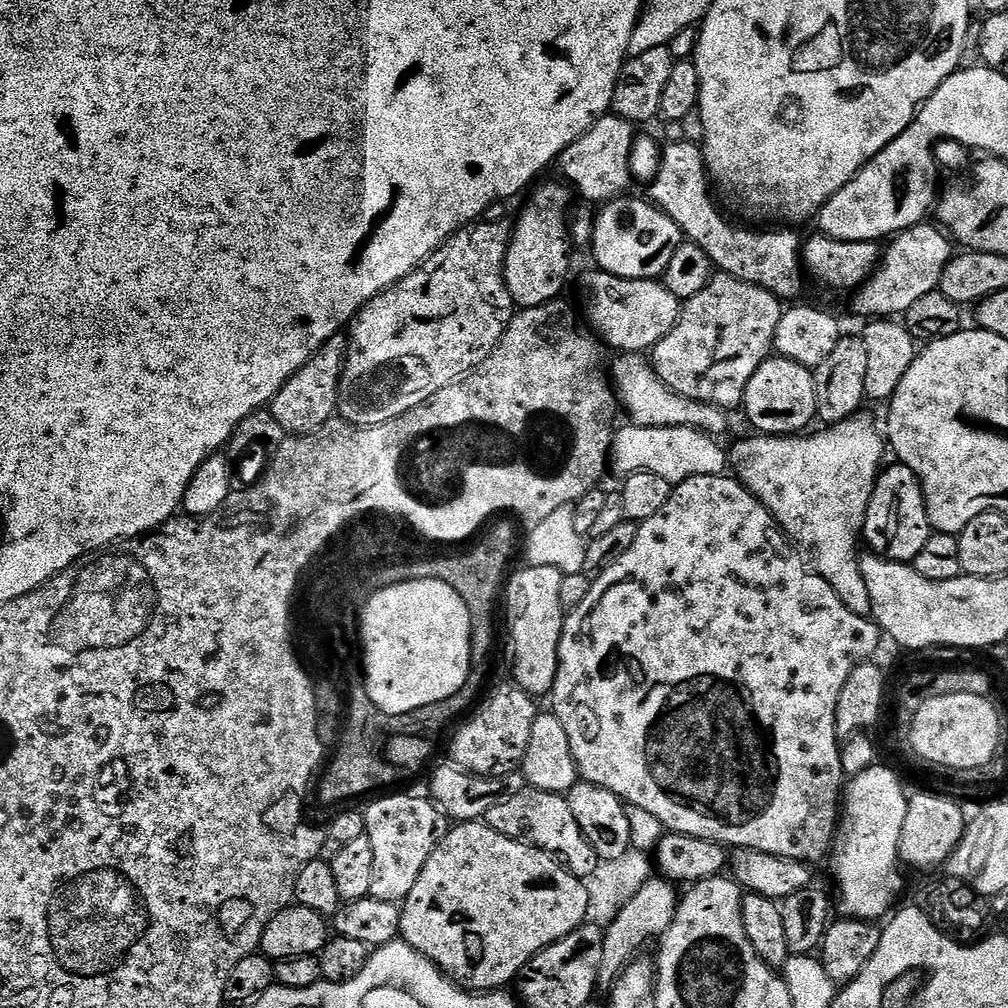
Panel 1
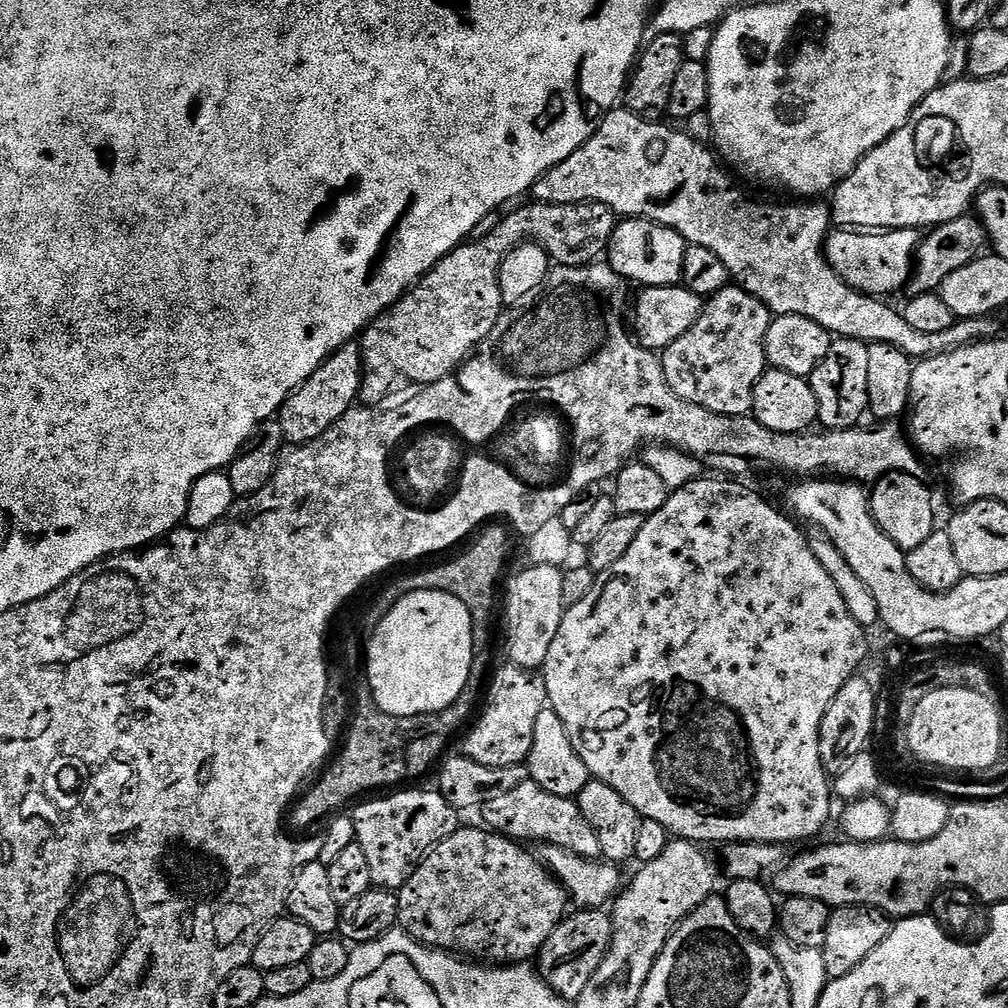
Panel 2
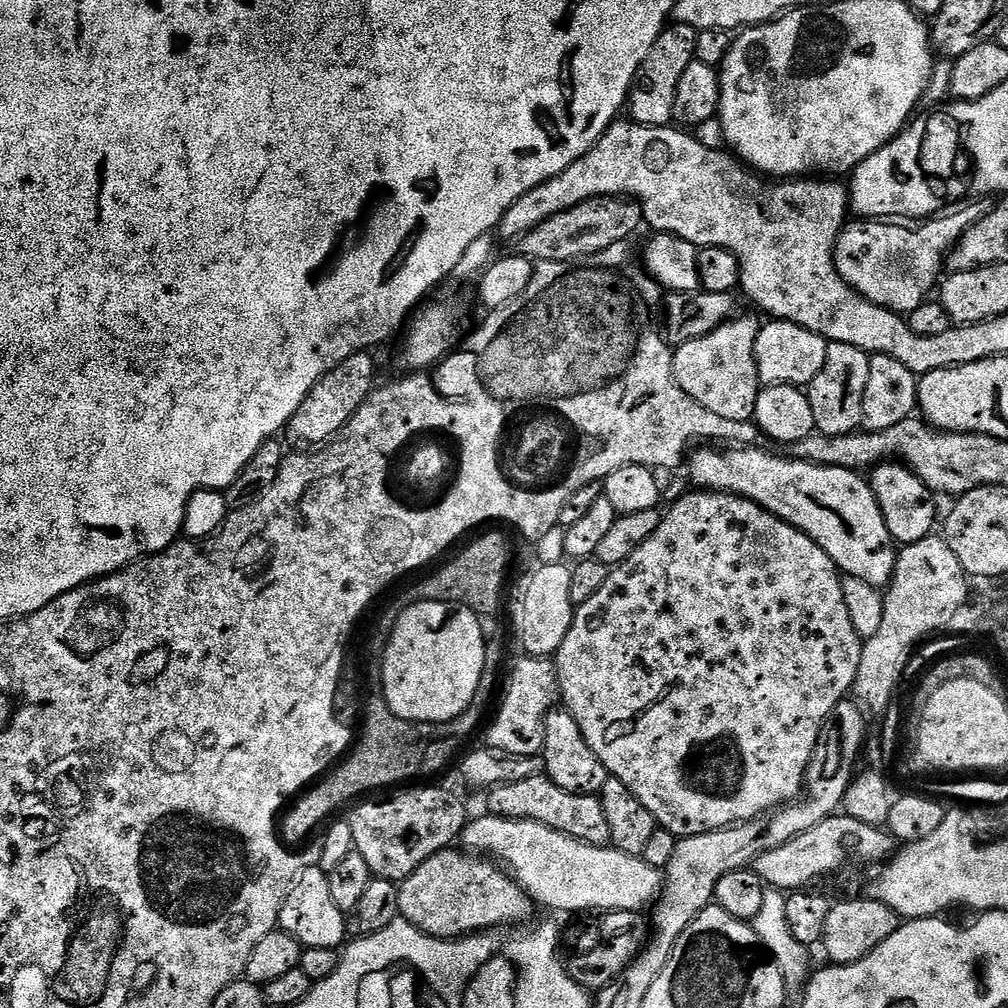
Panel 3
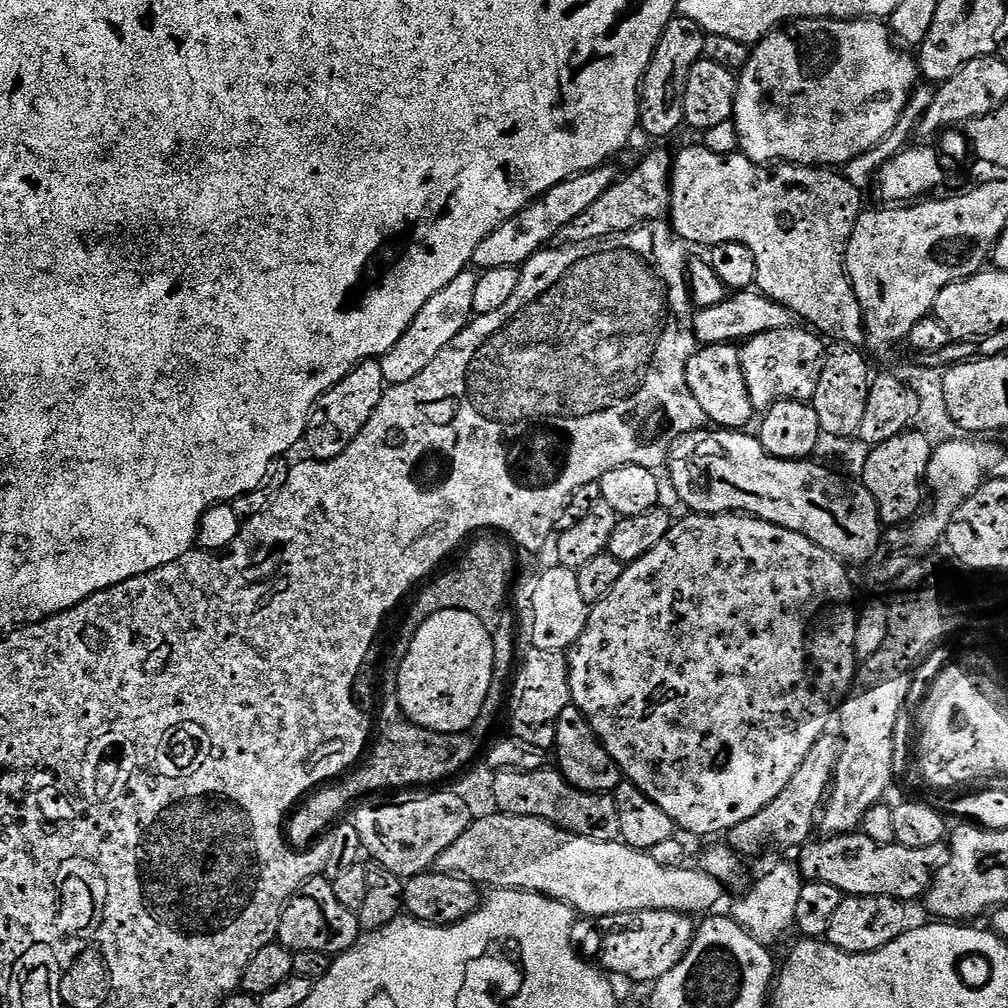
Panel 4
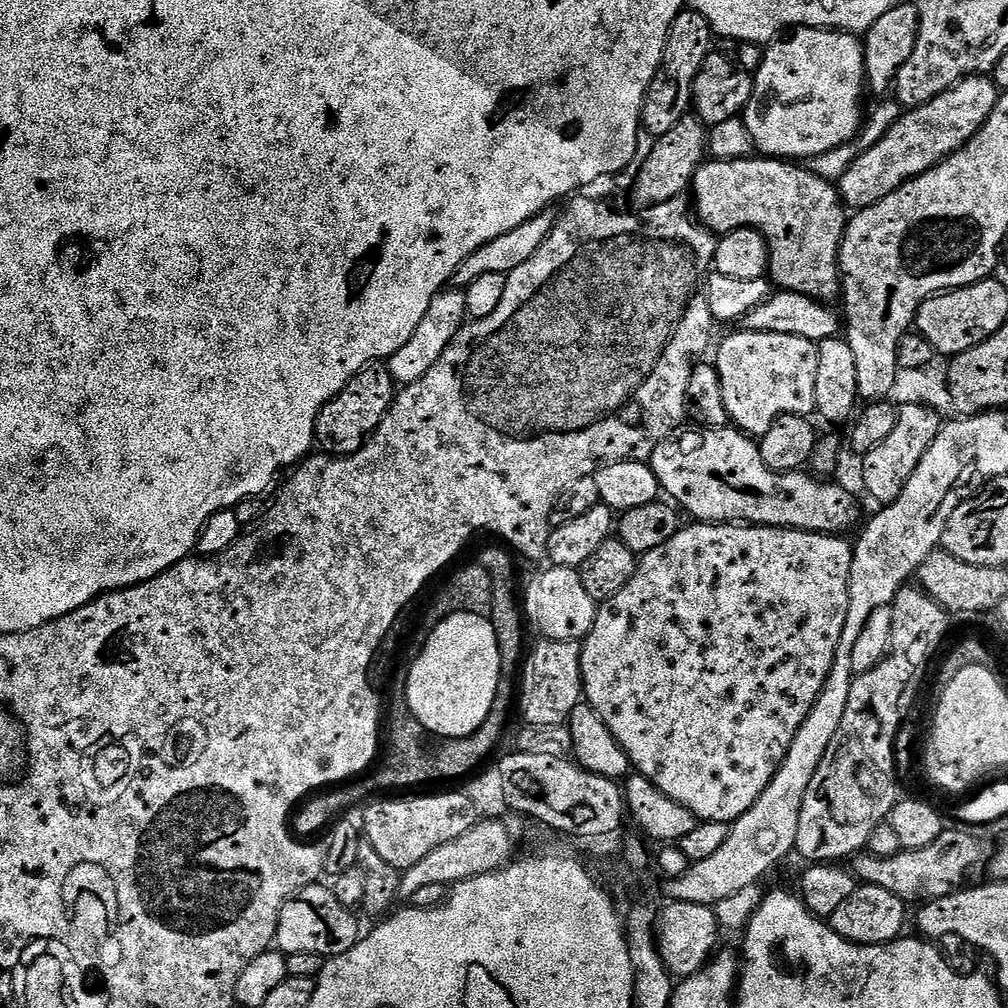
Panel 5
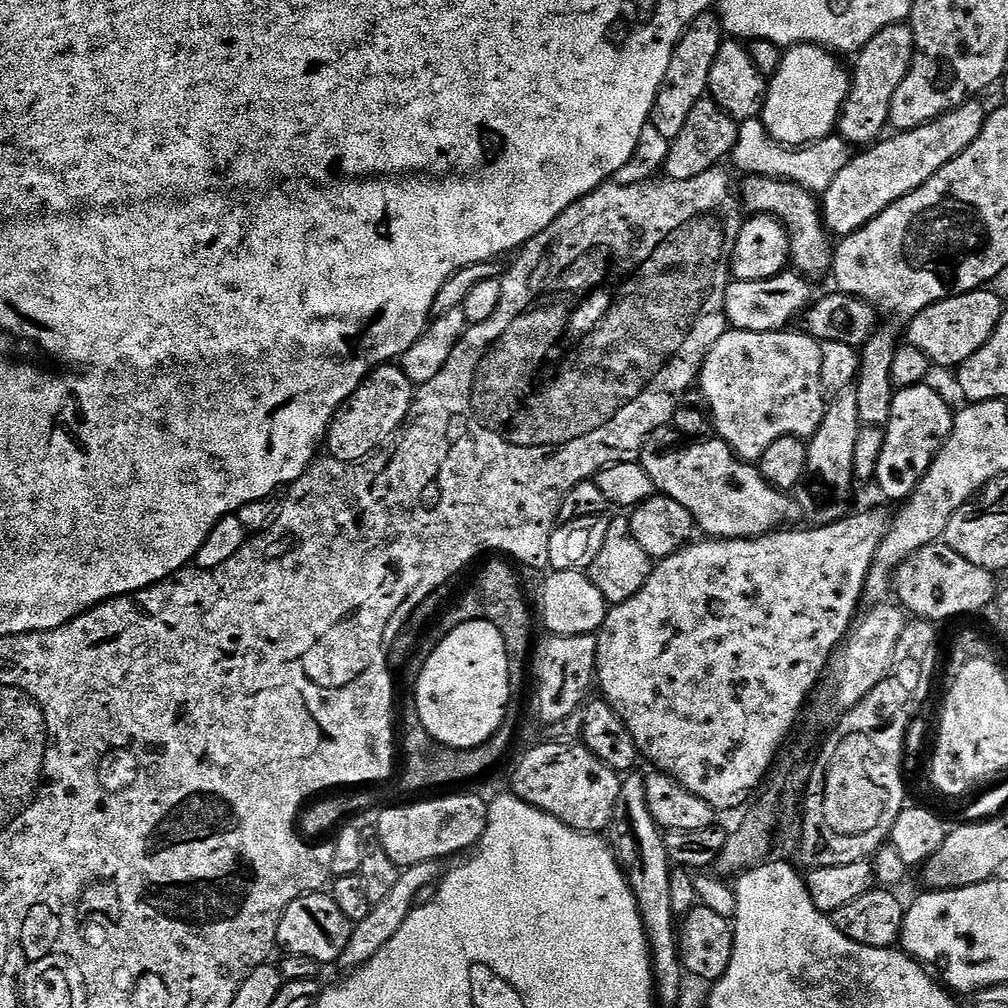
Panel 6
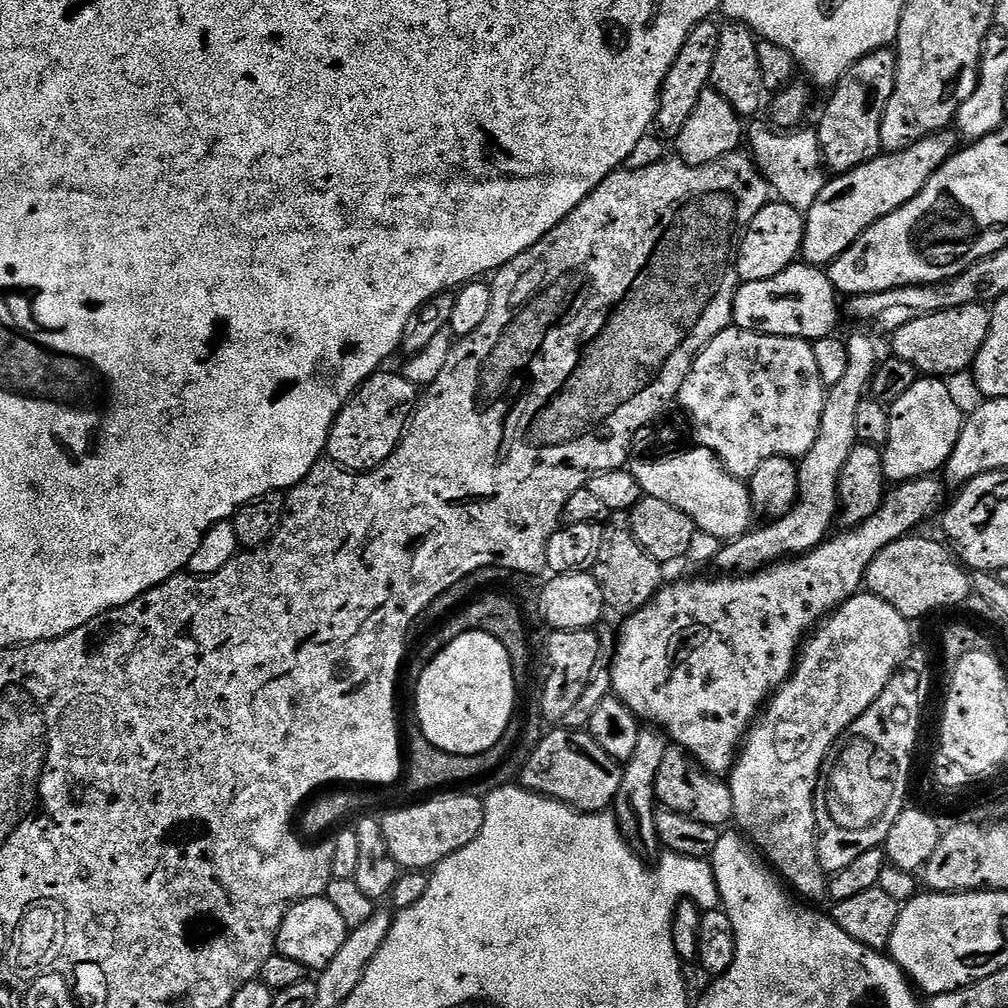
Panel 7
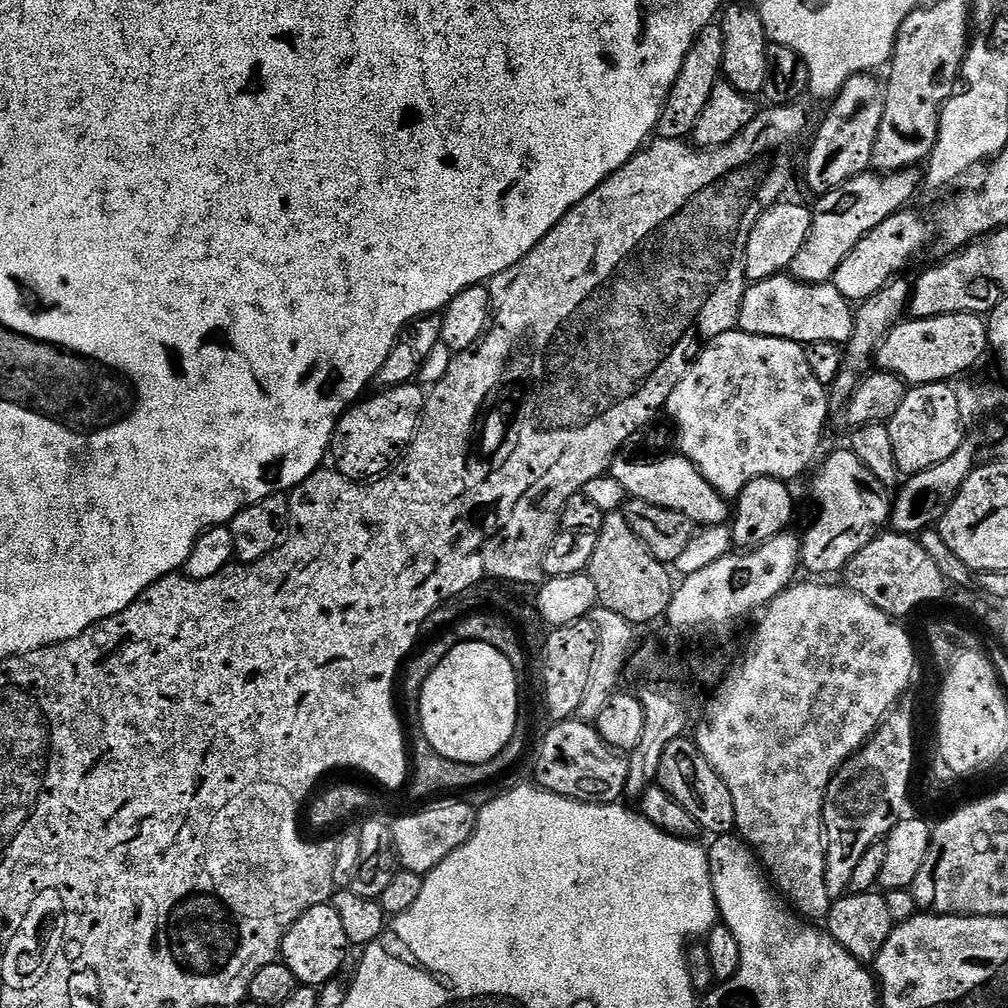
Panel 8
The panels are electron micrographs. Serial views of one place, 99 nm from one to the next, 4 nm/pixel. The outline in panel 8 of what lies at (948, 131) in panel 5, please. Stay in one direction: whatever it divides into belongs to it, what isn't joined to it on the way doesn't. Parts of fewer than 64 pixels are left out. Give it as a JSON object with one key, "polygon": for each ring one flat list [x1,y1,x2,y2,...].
{"polygon":[[919,167,903,168,900,172,887,174,877,174,875,171,869,170,860,176,850,178,842,186,823,193,817,199,820,201,811,205,812,225,810,226,810,234,806,238,802,250,798,250,798,258,794,258,790,275,802,284,829,283,833,274,838,270,838,266,842,266,846,254,850,254,850,250,854,250,854,246,858,246,858,242,862,242,862,238,866,234,870,234,870,230,874,230,874,226,878,226,883,220,890,218,905,206,911,205,908,203,911,202,912,195,915,194,919,184,922,184,922,172]]}

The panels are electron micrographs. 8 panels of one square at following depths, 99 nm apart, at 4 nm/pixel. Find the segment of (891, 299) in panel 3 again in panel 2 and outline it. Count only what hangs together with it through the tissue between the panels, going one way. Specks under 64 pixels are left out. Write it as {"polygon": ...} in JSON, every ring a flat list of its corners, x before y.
{"polygon":[[914,228,832,230,824,244,824,255,828,257,828,265,846,281,849,288,865,296,892,298,888,296,909,287,916,249,920,247,921,239,921,233]]}

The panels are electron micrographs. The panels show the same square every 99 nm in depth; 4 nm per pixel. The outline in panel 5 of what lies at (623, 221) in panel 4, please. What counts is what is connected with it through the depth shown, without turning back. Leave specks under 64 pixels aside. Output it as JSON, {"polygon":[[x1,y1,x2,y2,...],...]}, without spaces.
{"polygon":[[685,118,666,134,655,141,648,152,636,181,632,184,632,200,640,208,651,210,657,204,665,204,674,198,684,196,691,189,692,179,700,165,705,163,708,152,708,135,705,125,695,118]]}

